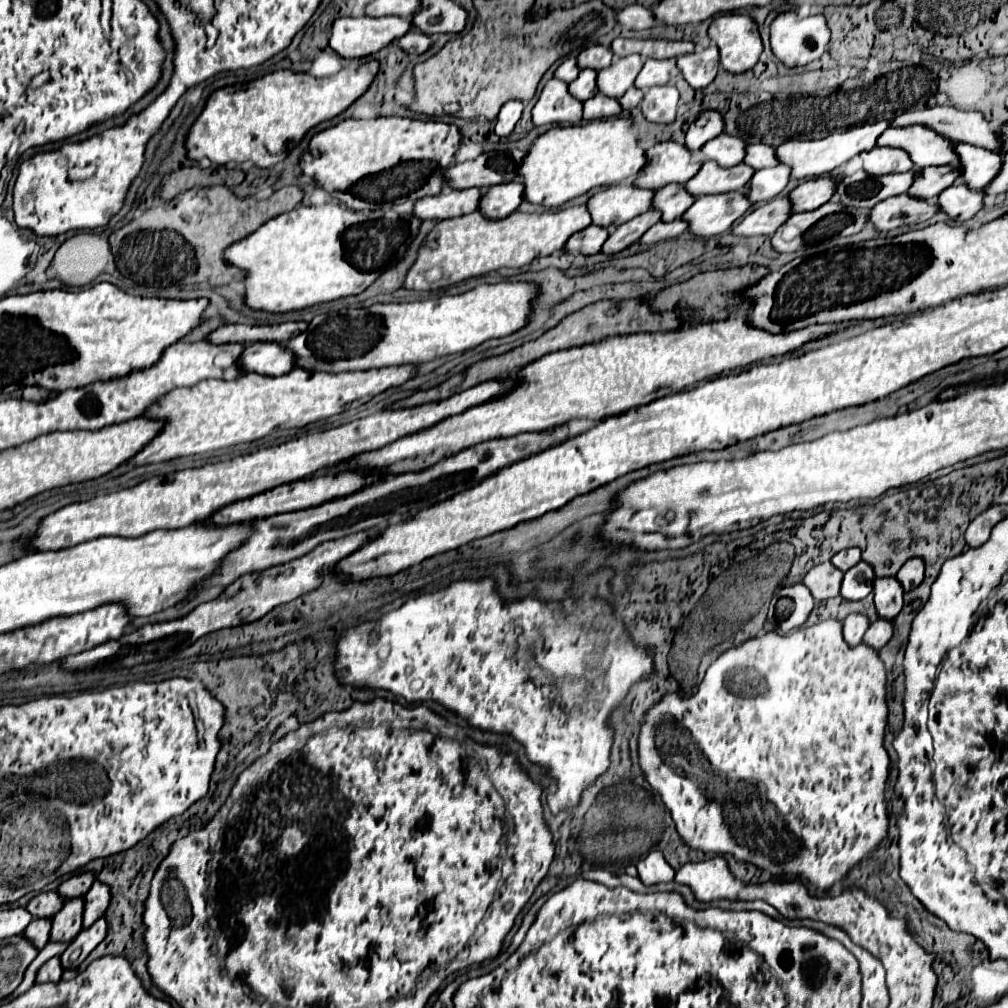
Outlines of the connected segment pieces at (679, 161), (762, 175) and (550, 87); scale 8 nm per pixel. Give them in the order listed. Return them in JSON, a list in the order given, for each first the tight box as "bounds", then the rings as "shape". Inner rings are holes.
[{"bounds":[633,141,701,189],"shape":[[[661,141],[647,149],[647,163],[633,181],[639,189],[659,189],[667,183],[687,183],[701,167],[693,155],[675,141]]]},{"bounds":[743,165,789,205],"shape":[[[777,165],[771,169],[759,169],[755,171],[751,183],[743,187],[743,195],[755,205],[755,203],[765,203],[773,197],[777,197],[789,183],[789,167],[787,165]]]},{"bounds":[533,79,583,125],"shape":[[[549,79],[543,87],[539,101],[533,107],[535,125],[553,125],[553,123],[581,123],[583,103],[567,91],[567,83],[559,79]]]}]

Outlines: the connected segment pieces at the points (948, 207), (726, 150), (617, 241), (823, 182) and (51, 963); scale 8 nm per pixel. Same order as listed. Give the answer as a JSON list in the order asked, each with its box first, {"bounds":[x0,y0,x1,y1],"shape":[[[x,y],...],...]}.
[{"bounds":[937,183,983,221],"shape":[[[959,183],[955,187],[947,187],[937,199],[939,211],[947,213],[953,221],[967,221],[971,219],[979,209],[983,201],[983,191],[971,191],[967,185]]]},{"bounds":[703,135,745,167],"shape":[[[719,135],[719,137],[711,139],[707,145],[703,145],[703,155],[707,159],[719,163],[719,167],[733,167],[743,161],[745,143],[739,137]]]},{"bounds":[601,211,659,255],"shape":[[[647,211],[623,225],[619,225],[609,237],[607,243],[603,243],[601,253],[605,255],[613,255],[623,251],[625,247],[629,247],[631,243],[635,243],[639,239],[639,235],[643,235],[643,231],[647,231],[653,223],[659,221],[659,211]]]},{"bounds":[789,179,837,213],"shape":[[[813,179],[805,181],[799,187],[795,187],[789,193],[791,199],[791,213],[803,213],[803,211],[813,211],[827,203],[831,195],[835,193],[835,183],[837,179]]]},{"bounds":[37,957,63,983],"shape":[[[51,957],[39,971],[37,971],[37,983],[45,983],[45,981],[61,981],[61,975],[63,975],[63,967],[61,967],[61,961],[59,957]]]}]

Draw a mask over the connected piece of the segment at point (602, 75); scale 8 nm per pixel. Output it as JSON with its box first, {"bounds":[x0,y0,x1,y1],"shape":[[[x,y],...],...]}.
{"bounds":[597,55,643,99],"shape":[[[629,55],[629,57],[623,57],[623,59],[615,59],[611,63],[611,67],[597,73],[599,93],[619,99],[633,85],[641,67],[643,67],[643,59],[639,55]]]}

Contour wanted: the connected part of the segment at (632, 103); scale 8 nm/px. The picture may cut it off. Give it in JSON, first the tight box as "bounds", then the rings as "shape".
{"bounds":[619,87,643,109],"shape":[[[631,87],[631,89],[619,99],[619,103],[621,103],[623,109],[633,109],[633,107],[637,107],[637,105],[641,103],[641,99],[643,99],[643,91],[637,89],[637,87]]]}

